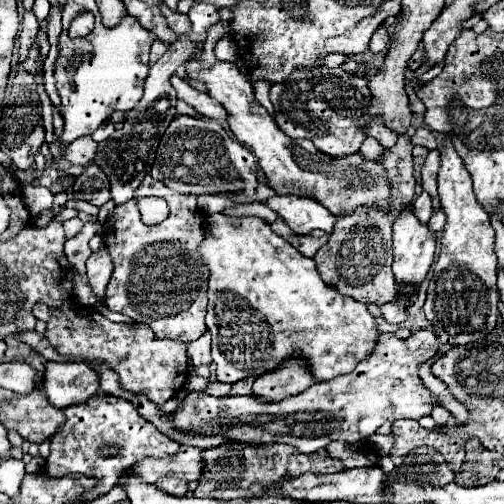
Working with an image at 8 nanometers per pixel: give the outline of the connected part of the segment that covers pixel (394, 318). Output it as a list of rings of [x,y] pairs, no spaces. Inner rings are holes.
[[[399,298],[393,304],[381,306],[381,310],[383,310],[383,318],[389,324],[403,324],[407,320],[407,302],[403,298]]]

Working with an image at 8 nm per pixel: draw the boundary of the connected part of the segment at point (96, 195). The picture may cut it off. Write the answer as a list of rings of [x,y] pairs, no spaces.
[[[89,164],[83,170],[83,174],[75,178],[73,196],[77,200],[85,200],[93,206],[103,206],[111,198],[109,180],[107,180],[105,172],[97,164]]]

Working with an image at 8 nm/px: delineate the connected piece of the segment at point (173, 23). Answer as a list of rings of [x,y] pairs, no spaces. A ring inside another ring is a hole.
[[[161,4],[161,12],[163,12],[163,16],[167,18],[169,28],[171,28],[177,36],[181,36],[181,34],[187,34],[187,32],[189,32],[189,18],[187,18],[185,14],[173,12],[173,10],[169,10],[165,4]]]

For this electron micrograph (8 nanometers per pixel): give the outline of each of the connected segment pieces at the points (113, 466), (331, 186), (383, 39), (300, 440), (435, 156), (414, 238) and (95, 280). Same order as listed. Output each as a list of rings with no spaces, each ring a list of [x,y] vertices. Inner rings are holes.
[[[115,396],[91,398],[89,402],[85,402],[85,406],[73,406],[65,410],[65,416],[67,422],[63,430],[59,430],[51,440],[51,454],[45,462],[45,472],[55,478],[73,472],[95,478],[97,486],[85,496],[85,500],[95,500],[101,494],[109,492],[117,484],[121,472],[131,468],[135,462],[151,456],[165,458],[167,454],[175,454],[179,450],[177,442],[169,442],[165,434],[161,434],[155,426],[149,426],[149,422],[145,422],[137,414],[131,402]],[[109,442],[117,442],[119,446],[123,446],[123,452],[117,458],[101,458],[101,446]]]
[[[201,50],[193,60],[189,60],[189,64],[185,64],[187,76],[205,82],[209,94],[227,110],[227,122],[233,136],[237,138],[237,142],[253,150],[259,166],[263,168],[269,184],[275,188],[277,194],[311,192],[313,198],[329,208],[337,220],[365,204],[387,210],[387,202],[391,200],[389,180],[385,178],[385,170],[375,160],[365,160],[361,154],[333,160],[325,158],[325,154],[321,154],[309,140],[291,140],[279,130],[269,112],[255,100],[251,82],[235,68],[233,62],[217,62],[215,68],[203,70],[199,64],[199,56]]]
[[[379,26],[379,28],[375,30],[375,34],[371,36],[371,46],[369,46],[369,50],[375,54],[375,52],[385,50],[385,48],[387,48],[387,44],[389,44],[387,28],[385,28],[385,26]]]
[[[419,330],[407,340],[399,340],[393,334],[381,334],[375,354],[359,362],[351,374],[317,382],[309,390],[285,398],[285,402],[269,404],[253,396],[213,398],[205,392],[189,392],[173,418],[177,418],[181,430],[225,434],[227,438],[251,444],[281,442],[311,454],[333,440],[357,442],[369,438],[385,422],[429,416],[439,402],[419,378],[419,366],[427,360],[435,360],[437,352],[439,340],[431,330]]]
[[[431,150],[427,154],[425,164],[421,166],[421,188],[431,196],[435,212],[439,210],[439,198],[437,198],[437,170],[439,170],[439,150]]]
[[[403,210],[393,226],[393,276],[397,286],[419,288],[425,280],[433,256],[435,234],[413,216],[413,210]]]
[[[103,246],[97,252],[93,252],[89,256],[89,260],[87,260],[87,276],[89,276],[93,292],[99,298],[103,298],[103,294],[105,294],[105,288],[109,284],[111,272],[113,272],[113,262],[111,262],[109,250]]]

